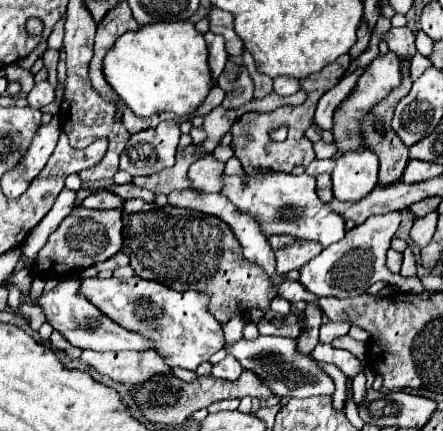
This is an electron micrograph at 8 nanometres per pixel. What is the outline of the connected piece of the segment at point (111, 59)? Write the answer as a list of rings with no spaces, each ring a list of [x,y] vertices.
[[[190,21],[172,23],[150,23],[142,25],[138,31],[128,31],[104,57],[104,77],[114,89],[118,99],[134,111],[138,117],[152,117],[160,111],[172,111],[176,115],[190,115],[206,99],[212,89],[212,77],[208,67],[208,51],[204,37],[194,29]]]

